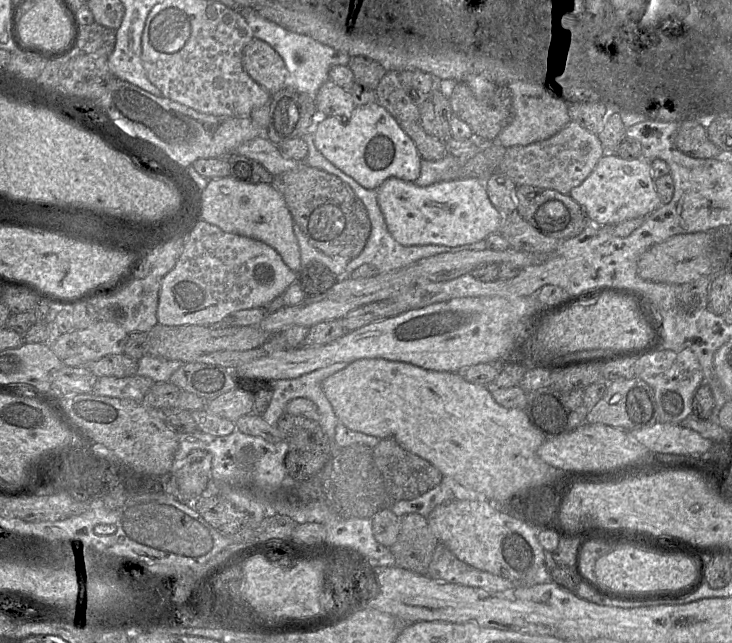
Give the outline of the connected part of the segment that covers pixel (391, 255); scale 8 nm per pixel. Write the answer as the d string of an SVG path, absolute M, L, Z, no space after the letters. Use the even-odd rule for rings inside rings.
M312 130L302 134L301 137L307 144L308 154L304 161L305 164L323 170L329 174L332 174L343 182L348 184L351 189L354 191L356 196L363 202L369 219L371 223L371 232L367 243L363 249L363 251L355 258L349 260L345 271L342 275L338 276L338 280L344 280L350 278L350 275L355 271L358 267L363 264L369 264L375 267L378 273L387 273L392 270L397 270L400 268L404 268L409 266L423 258L427 258L440 253L455 253L464 250L485 250L487 249L486 240L481 240L479 242L473 244L466 244L461 246L449 247L449 246L441 246L441 245L414 245L414 246L404 246L398 243L393 236L390 234L386 221L384 219L383 213L380 209L378 198L377 198L377 190L366 189L361 186L358 182L356 182L352 177L348 176L336 166L334 166L329 160L327 160L316 148L314 143L314 136Z

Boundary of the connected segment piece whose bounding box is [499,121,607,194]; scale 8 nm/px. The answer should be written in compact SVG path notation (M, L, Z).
M570 121L549 139L525 146L506 148L499 170L503 171L517 186L530 185L569 194L589 176L606 152L597 134L576 121Z

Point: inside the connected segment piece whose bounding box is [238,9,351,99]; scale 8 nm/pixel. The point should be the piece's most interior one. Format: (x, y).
(308, 61)

